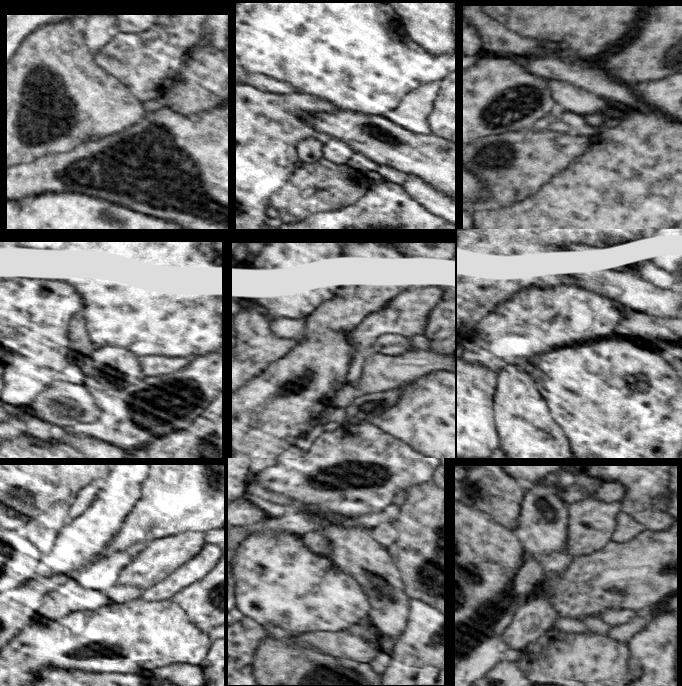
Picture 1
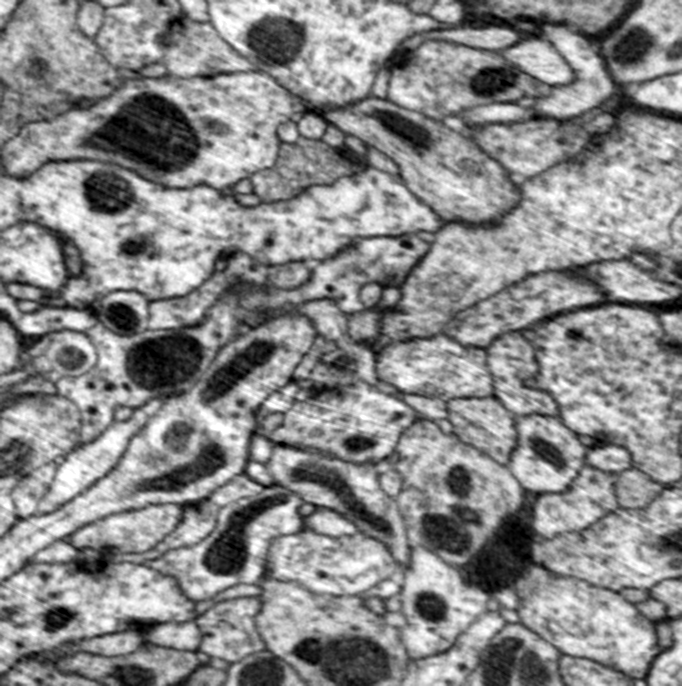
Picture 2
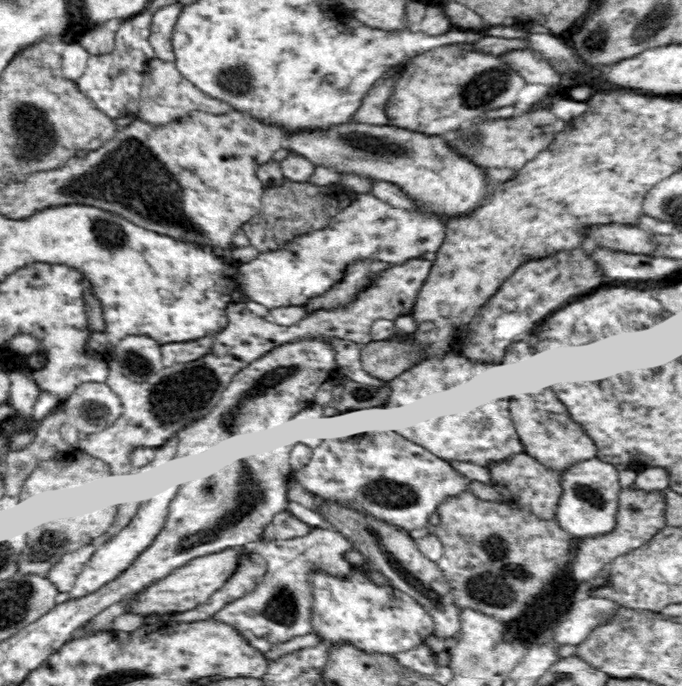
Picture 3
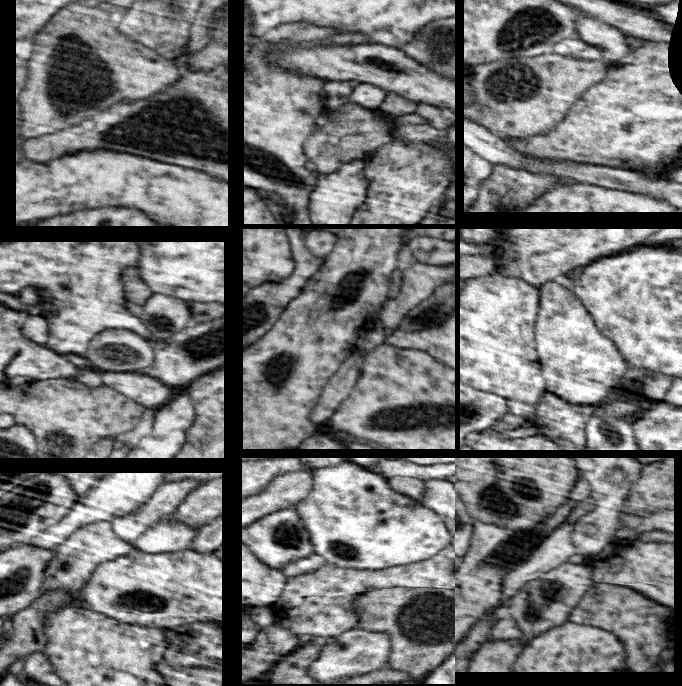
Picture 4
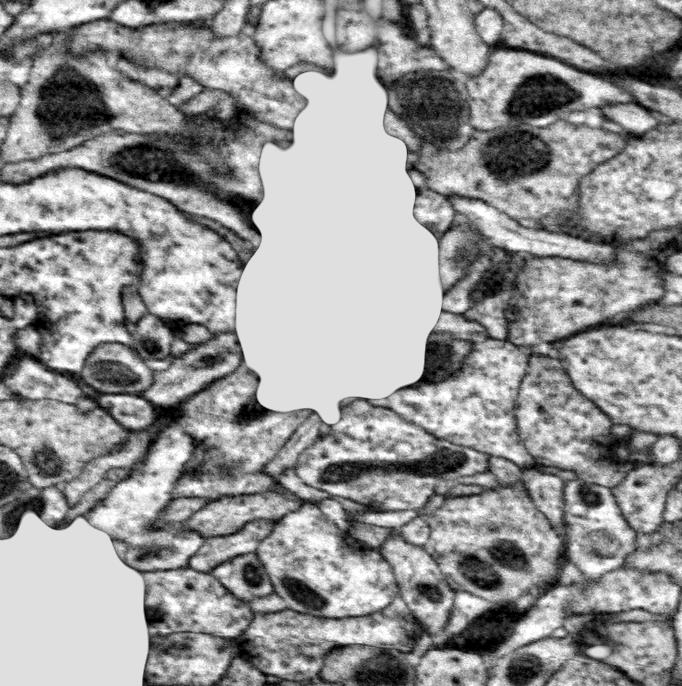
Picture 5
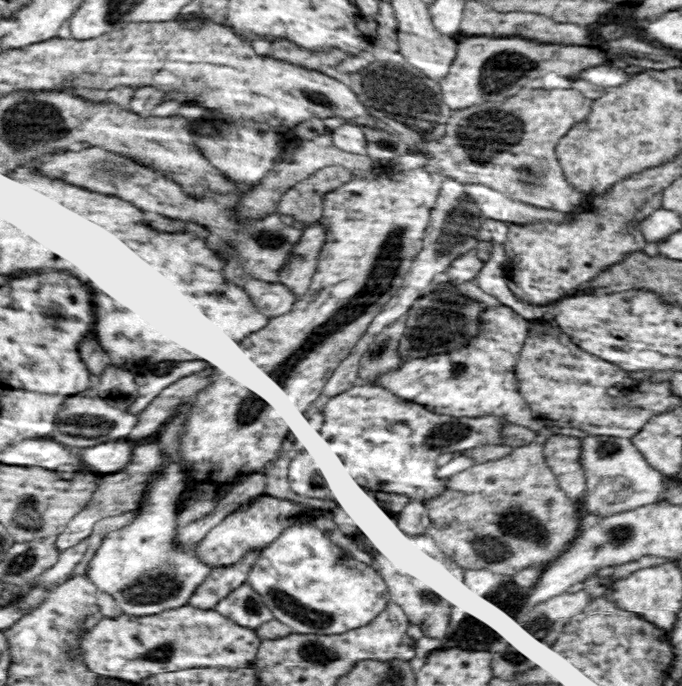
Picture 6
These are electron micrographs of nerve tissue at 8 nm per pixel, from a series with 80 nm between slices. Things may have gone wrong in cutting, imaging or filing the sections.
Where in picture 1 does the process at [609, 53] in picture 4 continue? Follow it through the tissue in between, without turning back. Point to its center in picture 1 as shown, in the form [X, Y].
[573, 100]

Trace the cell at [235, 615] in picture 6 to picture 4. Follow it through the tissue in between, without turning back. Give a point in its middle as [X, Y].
[279, 539]

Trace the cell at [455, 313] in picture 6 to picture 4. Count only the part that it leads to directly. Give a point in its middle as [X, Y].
[446, 297]

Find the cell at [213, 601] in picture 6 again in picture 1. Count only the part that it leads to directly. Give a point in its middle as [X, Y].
[194, 569]

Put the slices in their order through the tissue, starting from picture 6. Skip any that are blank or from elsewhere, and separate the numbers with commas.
6, 5, 4, 1, 3, 2

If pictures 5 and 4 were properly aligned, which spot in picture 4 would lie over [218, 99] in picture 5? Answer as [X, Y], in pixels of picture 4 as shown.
[222, 59]

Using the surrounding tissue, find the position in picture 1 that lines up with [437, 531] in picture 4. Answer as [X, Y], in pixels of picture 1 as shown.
[351, 597]

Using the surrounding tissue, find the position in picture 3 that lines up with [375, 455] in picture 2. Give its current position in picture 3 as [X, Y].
[412, 513]

